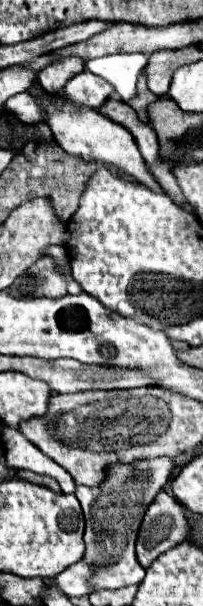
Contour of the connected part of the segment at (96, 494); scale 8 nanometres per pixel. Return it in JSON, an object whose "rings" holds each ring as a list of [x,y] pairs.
{"rings":[[[154,457],[152,461],[132,461],[118,463],[106,469],[106,481],[98,487],[76,487],[76,497],[82,505],[86,519],[86,555],[84,559],[92,563],[94,575],[90,585],[98,589],[122,589],[128,585],[138,585],[144,579],[144,569],[136,565],[134,543],[148,505],[154,501],[158,491],[170,481],[176,461],[172,457]]]}

